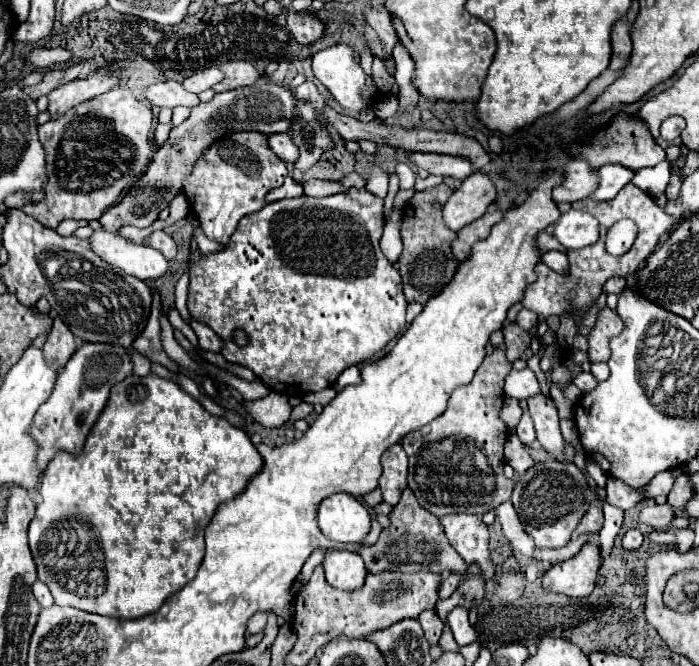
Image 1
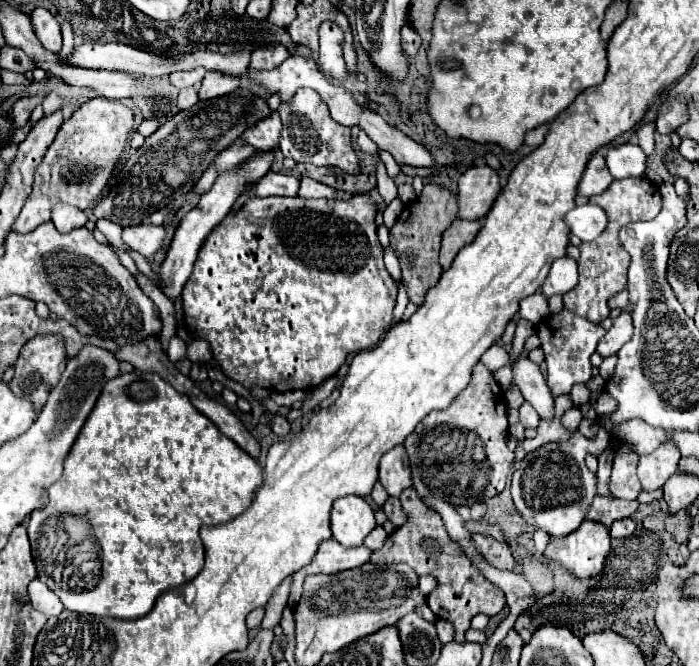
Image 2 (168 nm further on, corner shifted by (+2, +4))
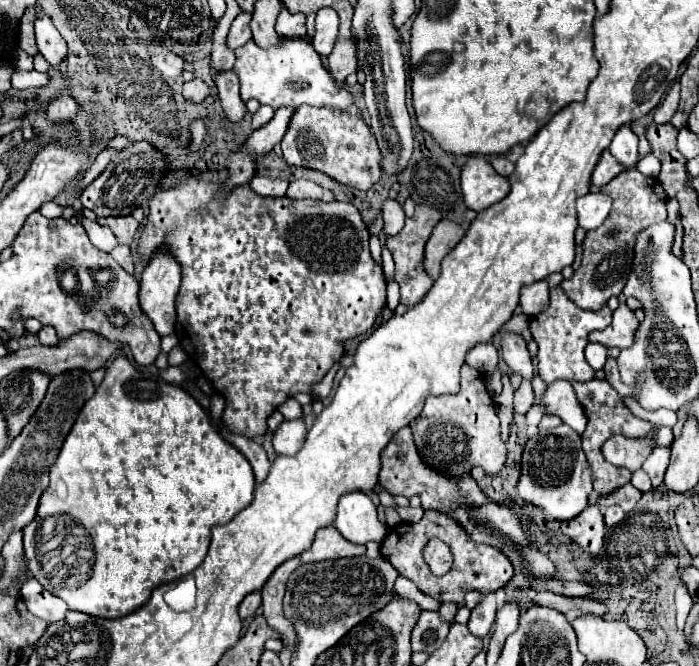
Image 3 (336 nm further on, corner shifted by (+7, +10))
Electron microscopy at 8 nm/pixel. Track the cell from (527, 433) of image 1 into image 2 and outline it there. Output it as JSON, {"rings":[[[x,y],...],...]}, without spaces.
{"rings":[[[523,404],[519,408],[519,422],[525,426],[525,428],[537,428],[539,426],[539,416],[537,412],[531,408],[531,404]]]}

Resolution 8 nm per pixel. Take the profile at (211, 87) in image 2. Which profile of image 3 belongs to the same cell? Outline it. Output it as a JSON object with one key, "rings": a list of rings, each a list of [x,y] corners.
{"rings":[[[194,78],[192,82],[184,82],[184,90],[182,96],[190,102],[202,102],[206,96],[210,94],[210,88],[204,84],[204,80]]]}

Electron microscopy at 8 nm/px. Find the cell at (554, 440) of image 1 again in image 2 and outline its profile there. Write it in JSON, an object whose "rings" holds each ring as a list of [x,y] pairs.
{"rings":[[[519,358],[513,366],[513,384],[521,390],[523,398],[537,410],[541,420],[553,420],[555,404],[553,394],[539,370],[529,358]]]}

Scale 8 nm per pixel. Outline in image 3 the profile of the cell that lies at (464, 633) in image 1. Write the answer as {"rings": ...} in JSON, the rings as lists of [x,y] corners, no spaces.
{"rings":[[[486,594],[484,596],[484,602],[472,610],[470,614],[470,620],[468,620],[468,628],[470,632],[474,632],[476,636],[484,638],[488,632],[490,632],[490,626],[494,622],[494,614],[496,614],[496,594]]]}

